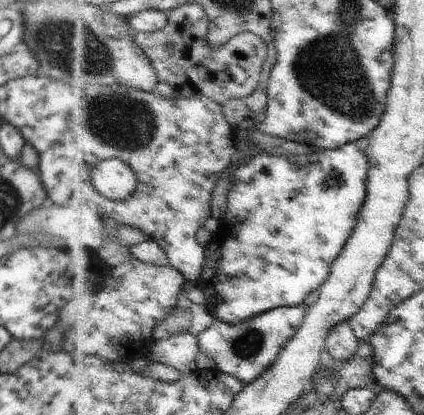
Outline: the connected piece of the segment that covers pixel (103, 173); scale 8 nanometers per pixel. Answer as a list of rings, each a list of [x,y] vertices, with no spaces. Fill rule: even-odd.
[[[109,159],[97,165],[94,182],[105,197],[114,201],[128,201],[140,188],[140,176],[123,159]]]

